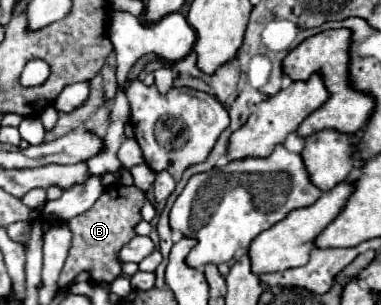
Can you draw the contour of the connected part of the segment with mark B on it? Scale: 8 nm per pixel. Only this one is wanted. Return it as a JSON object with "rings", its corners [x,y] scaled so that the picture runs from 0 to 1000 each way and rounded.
{"rings":[[[320,600],[294,607],[278,620],[262,652],[247,666],[247,679],[194,718],[178,725],[189,751],[189,810],[178,823],[173,869],[157,895],[152,934],[168,941],[184,915],[194,915],[215,889],[236,889],[236,915],[247,928],[257,921],[299,921],[320,895],[320,862],[315,862],[315,816],[357,770],[352,744],[373,725],[367,685],[383,659],[383,639],[362,613],[331,613]]]}

